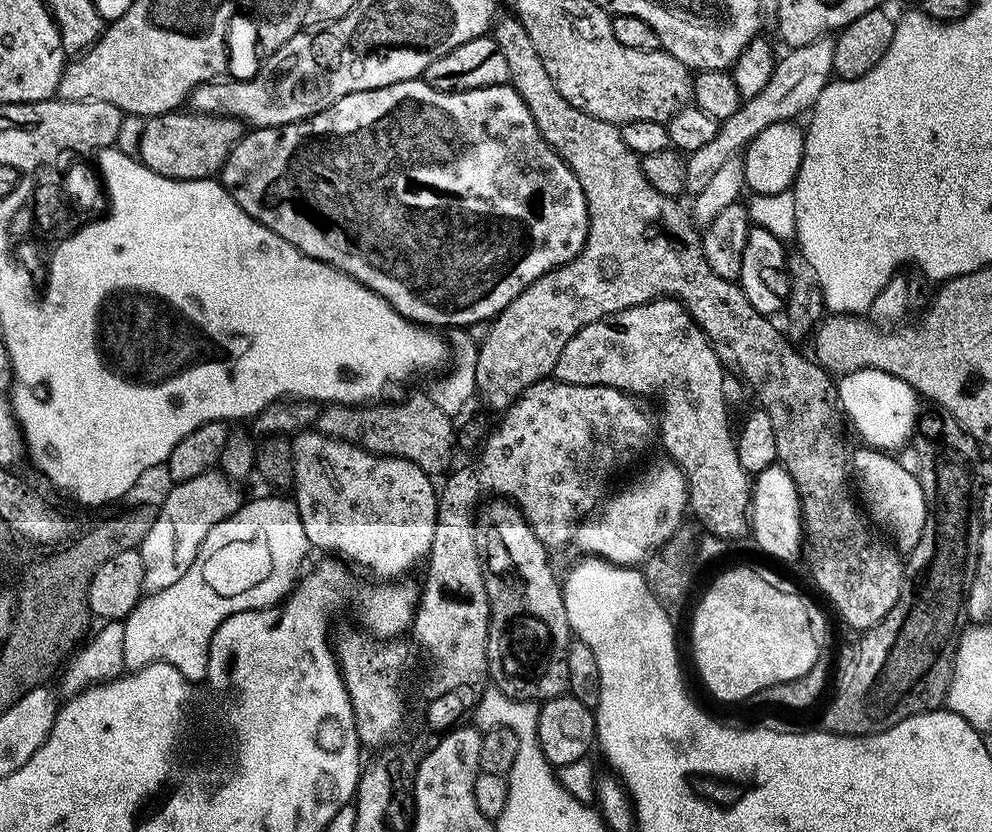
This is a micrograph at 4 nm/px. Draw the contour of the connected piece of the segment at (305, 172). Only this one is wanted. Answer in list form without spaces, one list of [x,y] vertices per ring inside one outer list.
[[[417,78],[415,80],[403,80],[397,84],[382,86],[374,90],[362,90],[354,94],[346,94],[342,98],[338,98],[338,102],[334,102],[329,108],[314,114],[308,120],[299,120],[293,124],[283,124],[277,128],[252,128],[245,131],[225,160],[222,169],[222,183],[232,193],[233,198],[238,202],[238,206],[247,216],[260,221],[261,224],[265,224],[271,232],[279,234],[283,240],[293,244],[299,252],[315,260],[326,262],[330,266],[342,270],[347,276],[353,276],[359,284],[364,284],[370,290],[377,292],[380,299],[390,302],[392,309],[398,314],[402,314],[407,320],[411,320],[412,323],[421,326],[431,326],[436,330],[448,330],[453,326],[469,326],[491,321],[503,308],[510,306],[510,302],[514,302],[514,298],[518,298],[518,294],[522,294],[522,290],[526,290],[526,286],[530,286],[535,280],[542,278],[542,274],[546,274],[555,268],[561,268],[563,264],[571,262],[582,250],[582,246],[586,242],[586,234],[588,233],[588,207],[586,206],[586,198],[582,194],[582,186],[578,186],[578,178],[574,178],[568,163],[544,141],[544,135],[538,130],[538,126],[526,106],[526,102],[518,95],[511,83],[508,82],[495,84],[489,88],[471,88],[465,92],[440,92],[437,88],[432,88],[428,85],[424,79]]]

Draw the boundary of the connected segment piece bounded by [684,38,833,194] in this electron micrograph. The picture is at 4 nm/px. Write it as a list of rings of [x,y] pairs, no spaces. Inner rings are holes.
[[[821,38],[801,48],[785,51],[785,56],[781,60],[779,57],[773,63],[770,82],[765,88],[758,95],[747,97],[736,113],[719,121],[716,136],[710,138],[710,142],[706,142],[702,150],[693,152],[687,157],[688,177],[684,179],[684,186],[689,193],[700,192],[702,186],[706,186],[711,176],[722,167],[722,162],[737,155],[758,133],[766,130],[766,126],[783,120],[795,121],[799,112],[807,113],[812,108],[819,92],[827,86],[833,75],[832,45],[831,39]]]

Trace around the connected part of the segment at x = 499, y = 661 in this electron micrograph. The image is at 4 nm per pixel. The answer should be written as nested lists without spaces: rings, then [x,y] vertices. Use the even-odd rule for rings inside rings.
[[[503,498],[489,499],[487,503],[477,511],[474,517],[474,546],[476,547],[478,558],[480,559],[480,567],[484,569],[484,585],[486,586],[486,594],[490,602],[487,675],[490,677],[491,683],[502,694],[506,694],[515,700],[543,702],[555,696],[565,695],[565,693],[568,692],[566,658],[568,657],[568,645],[572,643],[574,633],[566,618],[566,606],[564,605],[564,594],[561,581],[558,579],[558,576],[556,580],[555,574],[552,573],[551,566],[548,565],[548,555],[550,555],[549,549],[538,537],[536,537],[531,526],[528,524],[528,520],[525,519],[523,512],[521,512],[512,501]]]

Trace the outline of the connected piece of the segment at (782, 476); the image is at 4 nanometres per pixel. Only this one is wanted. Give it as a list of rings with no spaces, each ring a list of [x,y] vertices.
[[[779,462],[757,473],[753,481],[750,532],[757,546],[770,557],[782,562],[794,562],[799,556],[801,559],[804,550],[801,502],[794,480]]]

